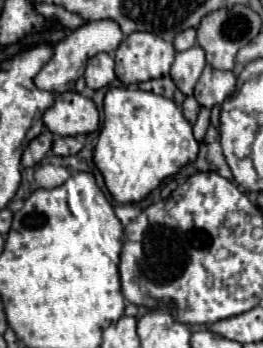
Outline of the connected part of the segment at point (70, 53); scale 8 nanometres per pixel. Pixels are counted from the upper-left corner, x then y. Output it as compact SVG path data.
M95 20L95 22L87 22L79 28L75 28L69 36L65 36L57 46L55 46L55 54L53 58L41 68L41 72L37 74L35 78L35 84L37 88L41 90L49 90L49 92L67 92L67 90L73 90L75 86L75 80L79 76L83 76L83 70L87 66L87 62L101 54L101 52L115 52L117 50L117 44L121 44L123 40L123 32L119 28L119 24L115 20Z

